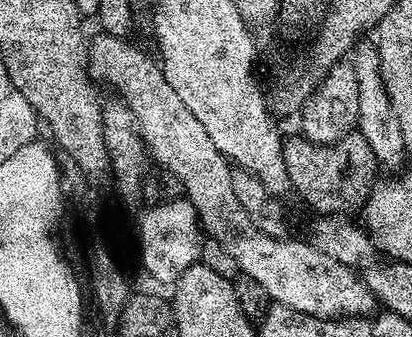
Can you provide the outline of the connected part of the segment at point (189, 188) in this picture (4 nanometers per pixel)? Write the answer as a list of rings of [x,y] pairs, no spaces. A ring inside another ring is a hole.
[[[99,32],[95,39],[93,37],[90,39],[92,75],[100,83],[108,82],[119,93],[116,95],[121,96],[122,101],[127,103],[135,118],[135,127],[143,137],[143,143],[147,145],[150,157],[154,161],[156,158],[163,165],[164,171],[181,180],[184,195],[188,202],[195,205],[195,211],[199,214],[199,225],[205,231],[206,237],[217,240],[217,244],[221,244],[221,248],[225,248],[225,252],[229,252],[229,256],[237,260],[240,271],[244,275],[248,274],[272,298],[270,300],[272,303],[289,306],[294,310],[311,314],[315,318],[335,320],[340,316],[370,315],[370,310],[376,309],[377,303],[369,288],[363,283],[362,277],[357,276],[352,267],[333,260],[333,256],[318,250],[310,241],[298,242],[297,239],[291,238],[292,236],[270,238],[252,224],[245,208],[241,208],[233,192],[232,167],[223,154],[217,152],[217,144],[209,140],[209,132],[205,132],[205,127],[197,120],[197,116],[193,116],[193,112],[189,112],[189,108],[185,108],[185,103],[178,98],[177,92],[173,92],[172,85],[163,75],[162,65],[125,39],[126,37],[106,32]]]

